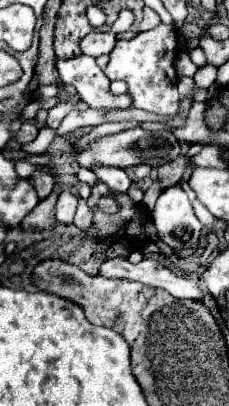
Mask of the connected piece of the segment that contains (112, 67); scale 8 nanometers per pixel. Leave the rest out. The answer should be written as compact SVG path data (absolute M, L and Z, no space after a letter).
M160 24L152 30L140 32L132 40L118 40L110 52L110 62L104 74L110 80L124 80L128 84L128 96L134 108L148 110L158 116L174 116L180 106L178 98L178 76L176 76L176 56L180 52L180 38L174 24Z

